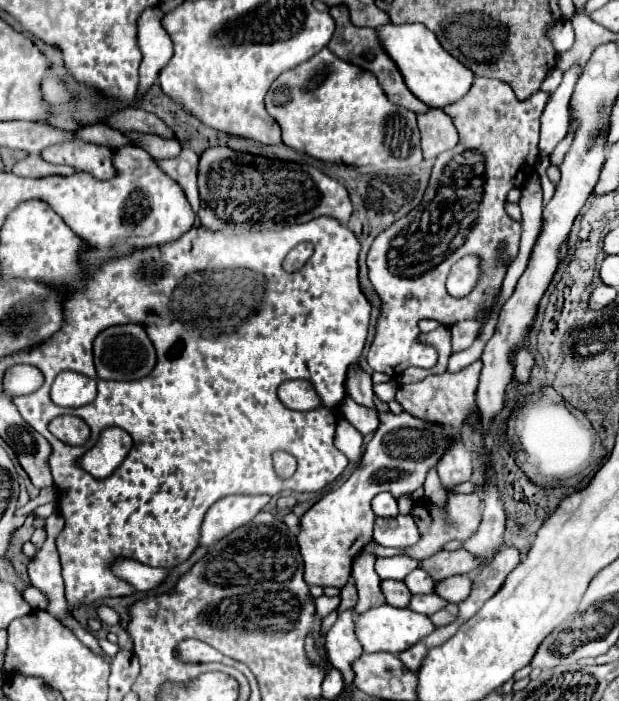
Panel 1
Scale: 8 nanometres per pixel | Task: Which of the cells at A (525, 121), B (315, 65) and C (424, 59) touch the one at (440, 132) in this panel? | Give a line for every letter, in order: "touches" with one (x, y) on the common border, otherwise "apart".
A: touches (455, 129)
B: touches (420, 135)
C: touches (436, 107)

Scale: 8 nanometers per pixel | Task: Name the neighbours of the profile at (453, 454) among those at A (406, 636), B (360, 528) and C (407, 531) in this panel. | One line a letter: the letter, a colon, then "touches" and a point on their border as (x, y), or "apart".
A: apart
B: touches (446, 451)
C: apart

